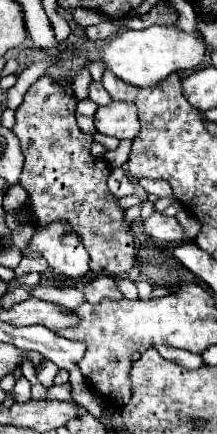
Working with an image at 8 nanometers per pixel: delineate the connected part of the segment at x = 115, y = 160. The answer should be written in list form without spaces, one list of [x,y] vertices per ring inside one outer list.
[[[120,141],[120,147],[116,151],[106,151],[104,157],[112,167],[122,167],[128,161],[130,147],[132,147],[132,141]]]

